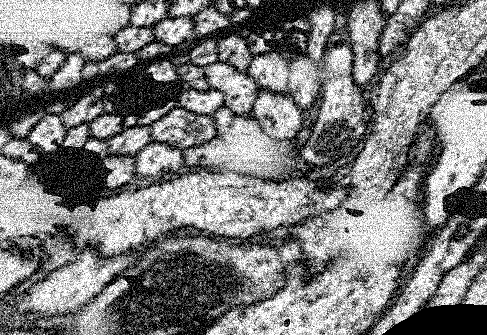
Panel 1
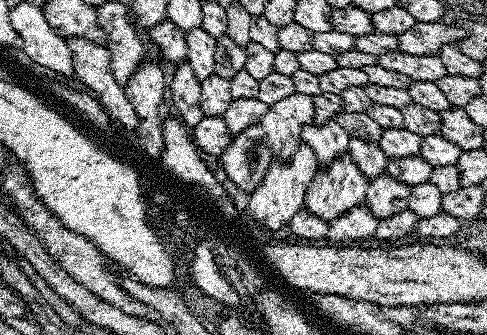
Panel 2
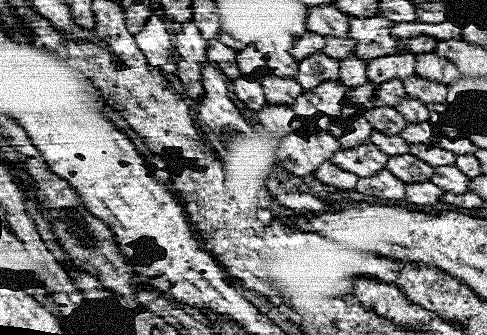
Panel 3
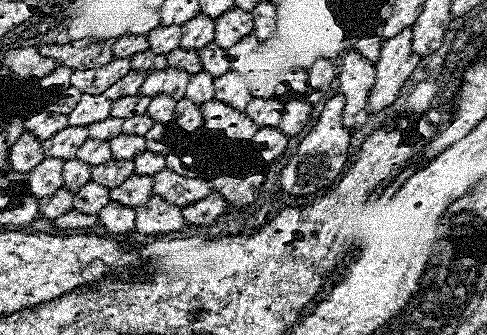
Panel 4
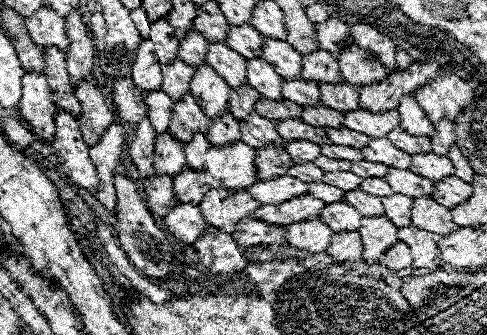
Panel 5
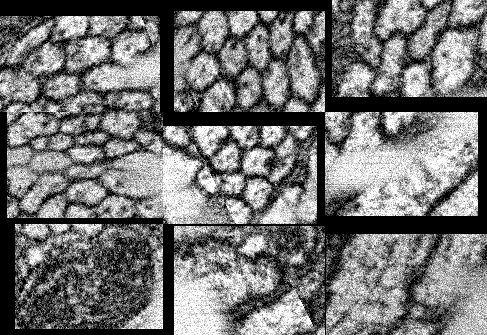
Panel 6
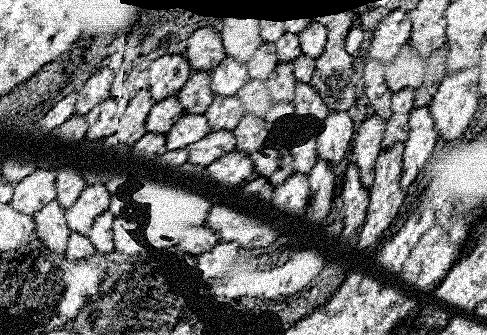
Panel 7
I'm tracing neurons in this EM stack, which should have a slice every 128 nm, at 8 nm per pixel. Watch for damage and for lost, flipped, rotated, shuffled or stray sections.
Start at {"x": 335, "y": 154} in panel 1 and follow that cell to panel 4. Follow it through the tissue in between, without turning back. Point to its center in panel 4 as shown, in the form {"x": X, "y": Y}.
{"x": 320, "y": 157}

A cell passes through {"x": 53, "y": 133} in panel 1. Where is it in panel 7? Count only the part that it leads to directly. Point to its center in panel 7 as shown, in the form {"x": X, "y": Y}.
{"x": 40, "y": 188}

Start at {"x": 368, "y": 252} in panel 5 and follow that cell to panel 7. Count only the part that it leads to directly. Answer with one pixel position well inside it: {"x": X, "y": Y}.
{"x": 101, "y": 238}

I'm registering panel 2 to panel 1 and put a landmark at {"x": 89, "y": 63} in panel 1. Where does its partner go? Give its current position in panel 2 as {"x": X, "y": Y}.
{"x": 422, "y": 48}

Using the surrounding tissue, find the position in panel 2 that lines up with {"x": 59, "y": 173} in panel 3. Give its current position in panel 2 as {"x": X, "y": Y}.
{"x": 56, "y": 220}

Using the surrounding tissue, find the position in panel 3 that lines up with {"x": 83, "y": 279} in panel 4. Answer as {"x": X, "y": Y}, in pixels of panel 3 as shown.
{"x": 475, "y": 284}

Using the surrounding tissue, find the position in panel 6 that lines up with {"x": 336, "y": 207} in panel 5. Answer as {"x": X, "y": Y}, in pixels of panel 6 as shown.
{"x": 100, "y": 175}

